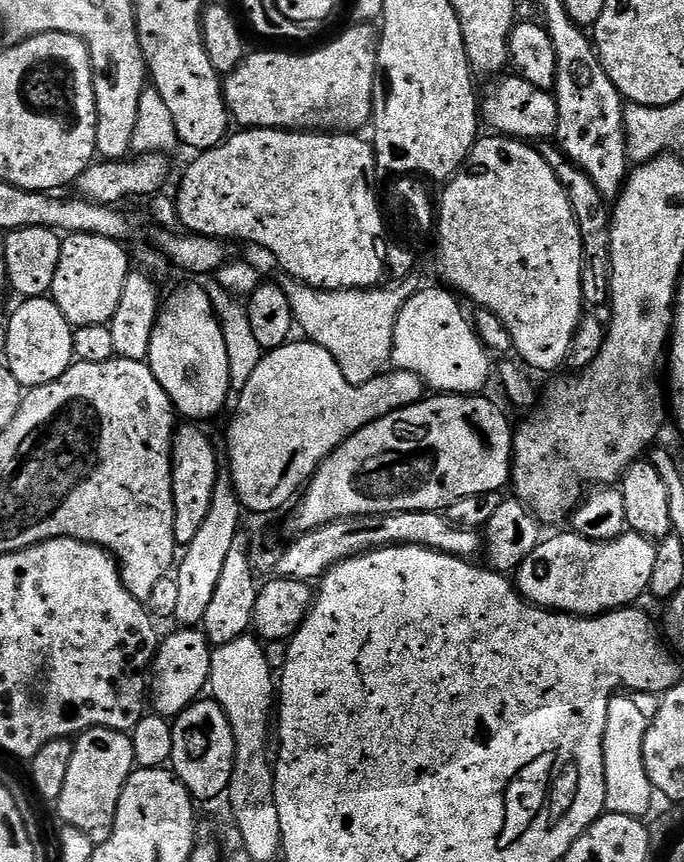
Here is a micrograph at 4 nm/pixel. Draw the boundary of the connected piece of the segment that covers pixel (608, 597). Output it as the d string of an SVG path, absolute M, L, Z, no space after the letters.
M573 530L560 532L557 536L541 539L539 546L530 550L526 562L522 562L514 573L516 591L537 608L547 608L549 612L567 612L569 616L603 616L618 608L626 608L637 603L640 595L645 595L650 586L650 574L654 574L656 544L640 533L624 531L612 541L591 541Z

